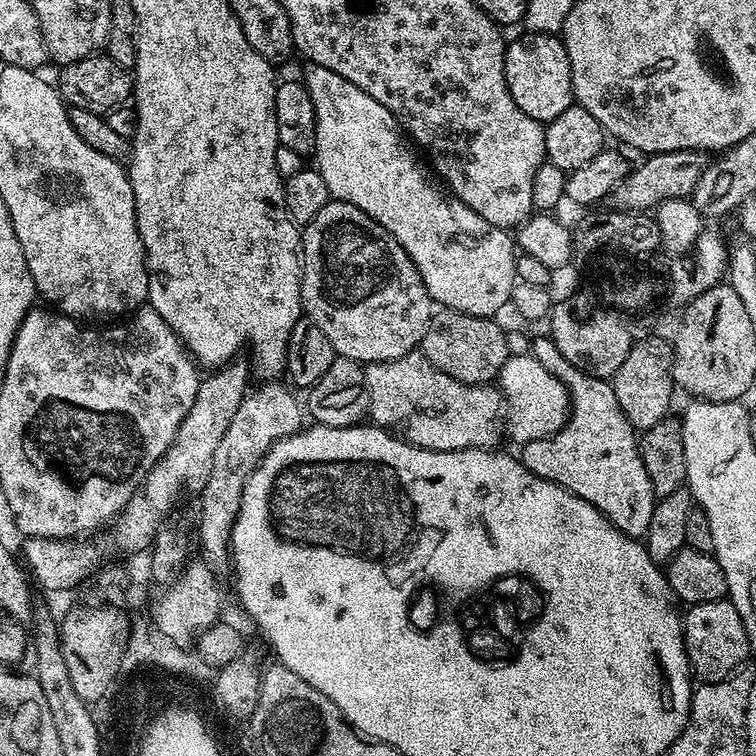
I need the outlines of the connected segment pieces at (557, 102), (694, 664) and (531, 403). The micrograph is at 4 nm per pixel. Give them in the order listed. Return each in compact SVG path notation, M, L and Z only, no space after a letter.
M532 32L527 35L518 37L513 44L511 41L504 49L506 86L510 90L514 106L518 106L522 114L530 114L530 118L547 122L558 118L562 110L573 107L570 58L559 35L547 32Z
M725 598L691 605L687 611L683 613L682 623L688 667L692 669L697 681L706 684L726 679L737 671L747 661L744 659L750 655L746 626L738 610L731 600Z
M530 354L509 355L498 377L498 387L502 393L506 411L502 416L502 428L516 446L523 446L535 440L552 436L565 422L570 411L570 397L566 386L542 366Z

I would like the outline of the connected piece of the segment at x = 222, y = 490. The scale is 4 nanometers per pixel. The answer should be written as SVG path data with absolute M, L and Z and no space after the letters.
M264 382L256 387L245 395L242 406L238 406L234 414L234 422L226 426L226 434L222 434L222 442L218 442L218 450L214 450L210 478L206 486L198 493L200 544L204 547L203 555L209 561L229 559L232 527L240 509L242 490L250 474L260 463L260 457L267 454L276 441L284 436L293 436L302 427L302 421L300 421L302 404L301 401L300 404L296 401L297 393L291 387L283 388L280 382Z

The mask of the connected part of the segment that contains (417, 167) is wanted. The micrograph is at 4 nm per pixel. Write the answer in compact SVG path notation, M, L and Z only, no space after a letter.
M308 64L305 69L302 83L310 94L310 102L314 102L316 115L314 167L322 174L322 182L326 182L329 197L350 202L350 206L358 206L362 214L370 214L370 218L374 218L378 226L390 230L402 250L410 254L426 290L437 305L471 316L495 317L495 312L503 304L509 303L512 288L518 283L518 248L513 237L505 229L474 214L474 210L470 210L470 206L466 206L466 202L462 202L457 196L446 195L445 189L437 183L433 173L420 165L421 157L414 151L409 137L394 118L394 114L390 114L390 110L382 106L382 102L374 102L374 98L370 98L366 90L358 90L354 82L346 82L342 74L326 70L326 66Z

